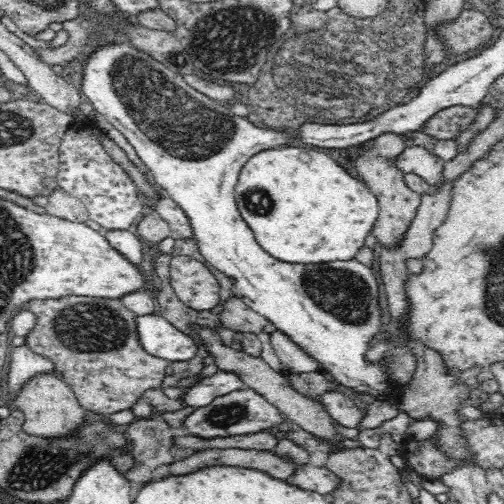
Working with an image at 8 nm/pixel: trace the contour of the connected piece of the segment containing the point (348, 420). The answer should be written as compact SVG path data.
M328 388L322 394L320 402L346 428L360 428L360 420L364 418L364 414L360 412L360 404L354 398L354 394L340 392L338 388Z

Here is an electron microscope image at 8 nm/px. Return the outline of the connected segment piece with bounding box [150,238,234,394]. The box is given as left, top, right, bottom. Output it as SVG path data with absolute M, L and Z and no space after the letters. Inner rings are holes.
M196 238L176 240L176 242L174 242L174 250L172 250L172 254L164 254L164 256L162 256L162 254L156 254L154 258L150 258L150 264L152 264L152 268L156 268L156 276L158 276L158 280L162 280L160 292L158 292L158 296L156 296L156 302L158 302L158 310L156 310L156 312L158 312L160 316L168 318L168 320L170 320L174 326L178 326L182 332L188 332L188 336L192 336L192 338L196 340L196 344L198 344L198 356L192 358L192 360L186 360L186 362L174 362L174 364L172 364L174 376L166 376L166 386L168 386L168 388L174 386L174 390L178 390L178 392L182 394L182 390L176 386L176 380L186 380L186 378L192 378L192 376L200 376L202 370L206 368L204 360L206 360L208 356L212 356L212 354L210 354L210 346L204 342L204 336L202 336L200 332L202 332L202 330L210 330L210 332L218 334L218 330L222 330L222 326L224 326L224 324L222 324L222 314L224 314L224 310L226 310L226 302L234 298L234 292L232 292L234 282L232 282L232 278L224 276L220 270L216 270L212 264L208 264L208 262L204 260L204 256L200 254L198 240L196 240ZM174 256L194 256L194 258L196 258L198 262L202 262L202 264L208 268L208 272L218 280L218 286L220 286L220 304L218 304L216 308L212 308L212 310L204 310L204 312L194 312L194 310L186 308L186 304L180 302L180 298L174 294L174 288L172 288L172 284L170 284L170 260L172 260Z

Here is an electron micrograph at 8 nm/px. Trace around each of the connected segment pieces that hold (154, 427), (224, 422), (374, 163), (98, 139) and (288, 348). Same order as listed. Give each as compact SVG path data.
M160 416L134 420L126 428L126 440L134 452L136 466L126 472L134 486L142 486L172 466L172 456L168 448L176 442L178 430Z
M236 390L226 396L216 398L212 404L204 408L196 408L190 416L182 418L182 428L180 434L188 434L190 438L196 438L200 442L210 442L216 438L234 438L234 436L246 436L254 432L264 432L266 428L278 426L282 422L280 410L272 408L272 404L266 402L256 390Z
M384 134L376 140L372 140L372 148L364 150L358 158L356 158L356 170L362 176L364 184L372 190L372 194L376 194L378 198L378 220L374 224L372 234L378 238L378 242L384 244L394 244L410 226L416 208L420 206L420 194L414 192L404 176L404 170L398 166L400 156L406 150L406 142L398 136L398 134Z
M74 118L70 128L62 136L60 144L60 172L58 186L60 190L76 196L86 204L90 220L98 222L104 230L108 228L132 228L134 220L146 212L138 196L138 184L132 178L128 166L120 162L106 146L108 134L104 134L96 122Z
M272 332L272 348L282 362L286 374L318 374L320 364L318 360L308 354L300 344L292 342L284 332Z

